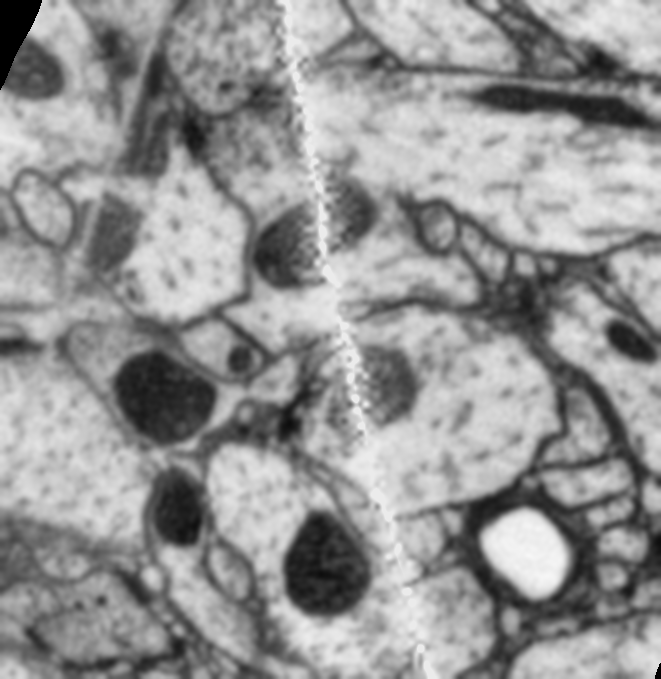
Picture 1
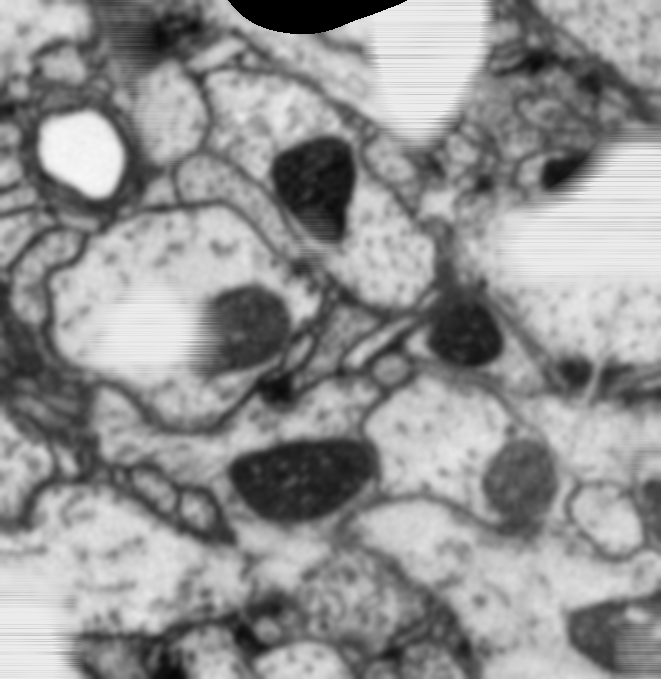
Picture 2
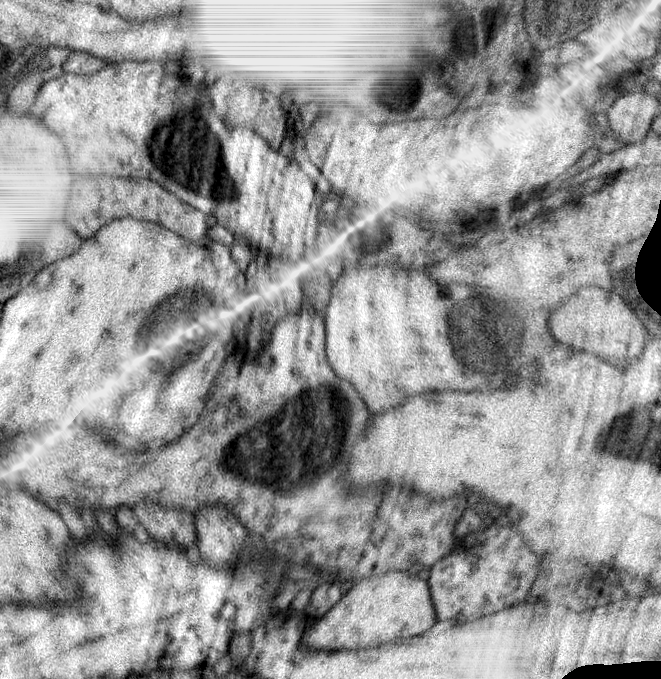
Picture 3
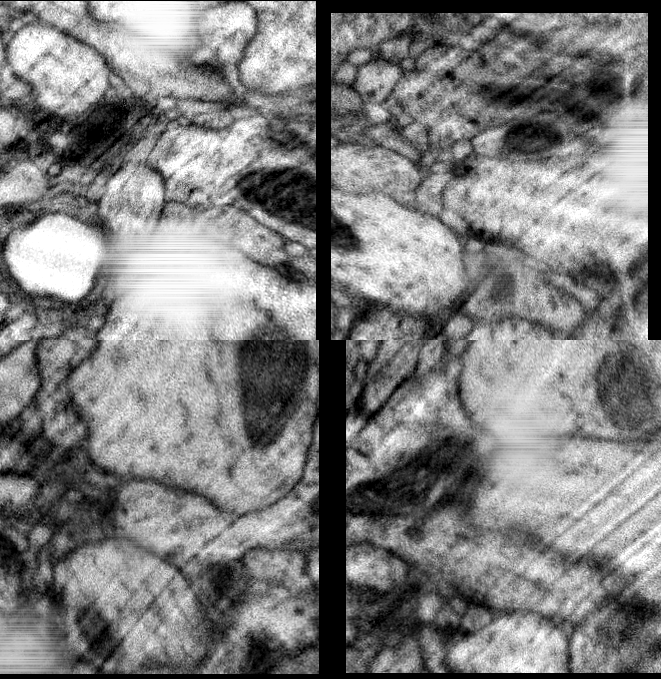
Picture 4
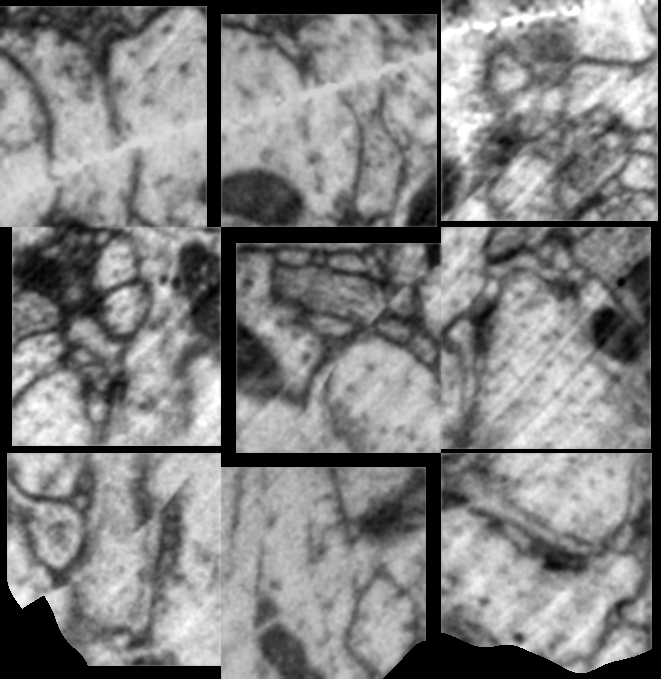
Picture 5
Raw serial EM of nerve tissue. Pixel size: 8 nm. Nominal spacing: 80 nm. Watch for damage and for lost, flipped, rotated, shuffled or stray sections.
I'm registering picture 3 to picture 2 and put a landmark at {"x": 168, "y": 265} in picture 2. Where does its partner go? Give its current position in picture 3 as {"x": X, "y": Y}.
{"x": 94, "y": 299}

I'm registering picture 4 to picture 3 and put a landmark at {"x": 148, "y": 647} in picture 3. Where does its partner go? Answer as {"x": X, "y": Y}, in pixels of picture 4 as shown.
{"x": 247, "y": 667}

